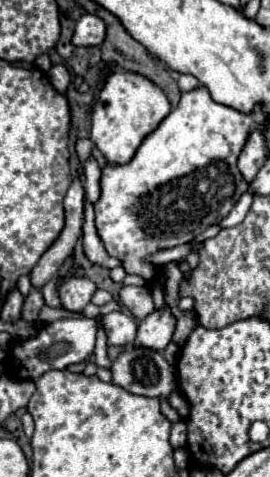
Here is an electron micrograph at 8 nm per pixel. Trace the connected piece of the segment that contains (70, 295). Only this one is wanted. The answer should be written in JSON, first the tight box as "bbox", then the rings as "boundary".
{"bbox":[60,277,96,311],"boundary":[[[70,277],[60,287],[60,299],[68,311],[82,311],[90,303],[94,291],[96,291],[96,285],[90,279]]]}

